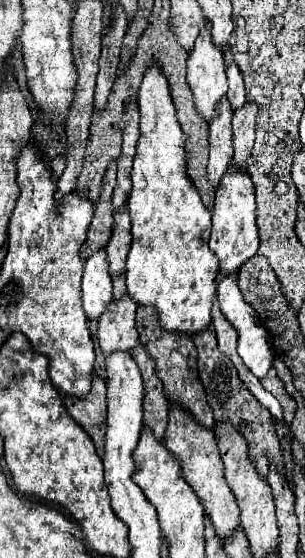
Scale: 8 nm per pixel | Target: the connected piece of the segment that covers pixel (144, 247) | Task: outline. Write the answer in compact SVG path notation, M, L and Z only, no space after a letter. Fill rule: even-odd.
M157 66L145 72L137 94L139 114L141 114L141 138L137 142L137 154L131 170L133 188L127 200L127 210L131 216L133 244L127 256L127 296L141 304L153 306L157 310L159 322L169 332L197 334L197 330L207 330L211 324L211 308L217 292L217 258L213 258L207 240L211 234L211 212L201 202L201 196L185 170L185 134L177 122L175 106L169 94L169 84Z

